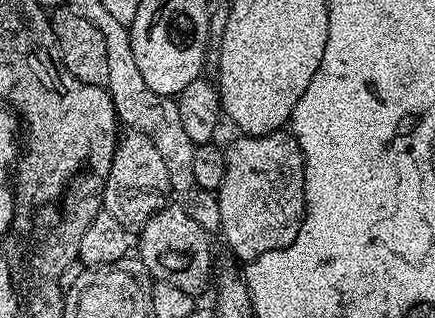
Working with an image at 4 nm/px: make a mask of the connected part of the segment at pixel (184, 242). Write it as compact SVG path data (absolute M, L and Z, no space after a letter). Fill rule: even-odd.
M167 203L164 204L163 208L158 209L153 216L145 222L144 225L141 227L141 232L138 234L139 237L139 257L143 260L143 265L145 268L148 269L149 272L152 273L153 276L156 277L159 281L164 281L167 285L172 285L173 288L176 289L179 293L199 293L202 291L203 288L208 288L209 282L212 280L213 277L213 269L211 273L211 241L212 238L206 233L205 230L201 227L201 223L197 223L197 219L193 219L193 215L189 215L183 209L182 205L178 203Z

